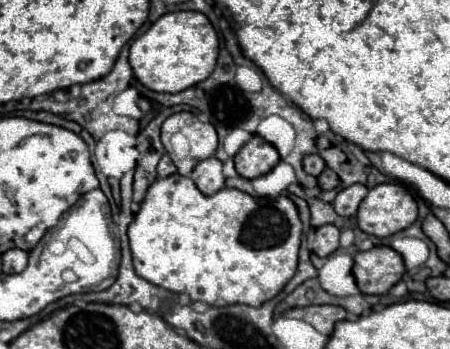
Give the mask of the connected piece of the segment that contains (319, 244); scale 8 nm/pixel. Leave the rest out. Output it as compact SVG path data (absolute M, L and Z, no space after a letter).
M325 224L315 230L315 240L313 240L313 252L317 256L329 256L339 248L339 228L333 224Z

